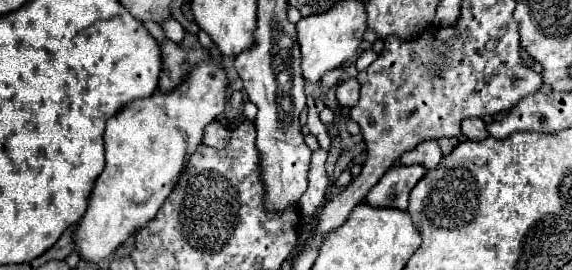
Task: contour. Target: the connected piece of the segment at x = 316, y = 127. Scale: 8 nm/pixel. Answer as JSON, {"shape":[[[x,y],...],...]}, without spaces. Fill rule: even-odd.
{"shape":[[[311,95],[306,96],[306,105],[308,110],[307,127],[310,133],[314,134],[318,140],[319,145],[325,151],[329,152],[331,139],[327,133],[326,126],[320,121],[319,113],[315,106],[315,100]]]}

